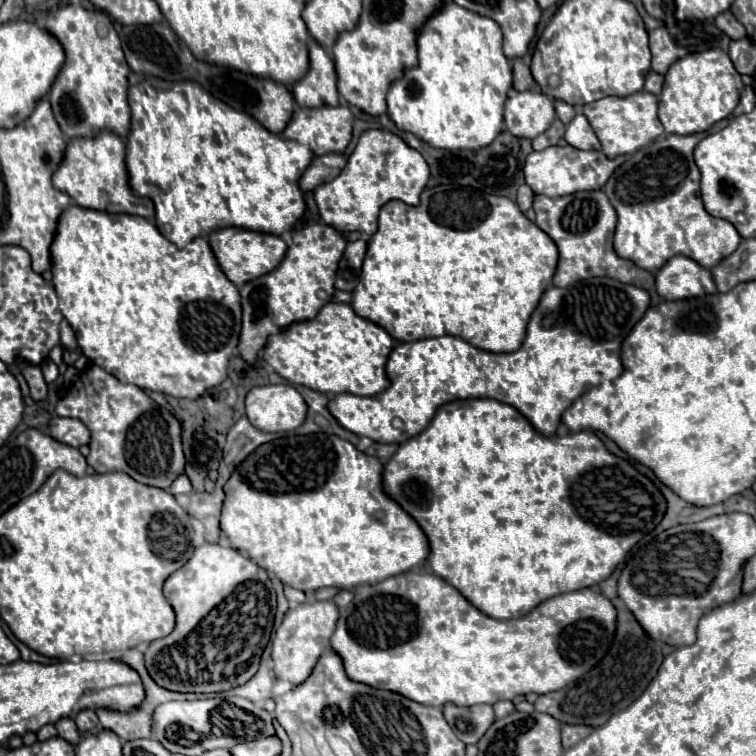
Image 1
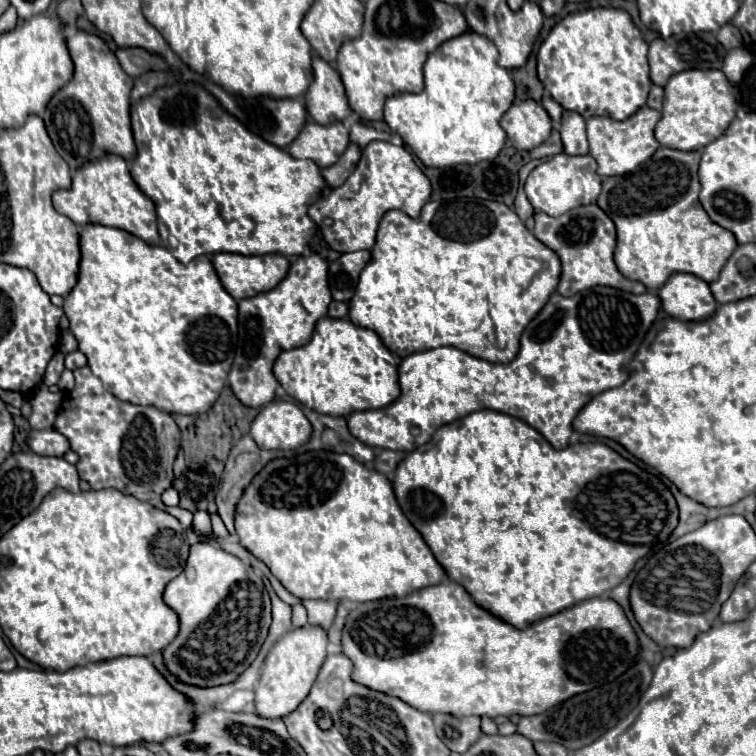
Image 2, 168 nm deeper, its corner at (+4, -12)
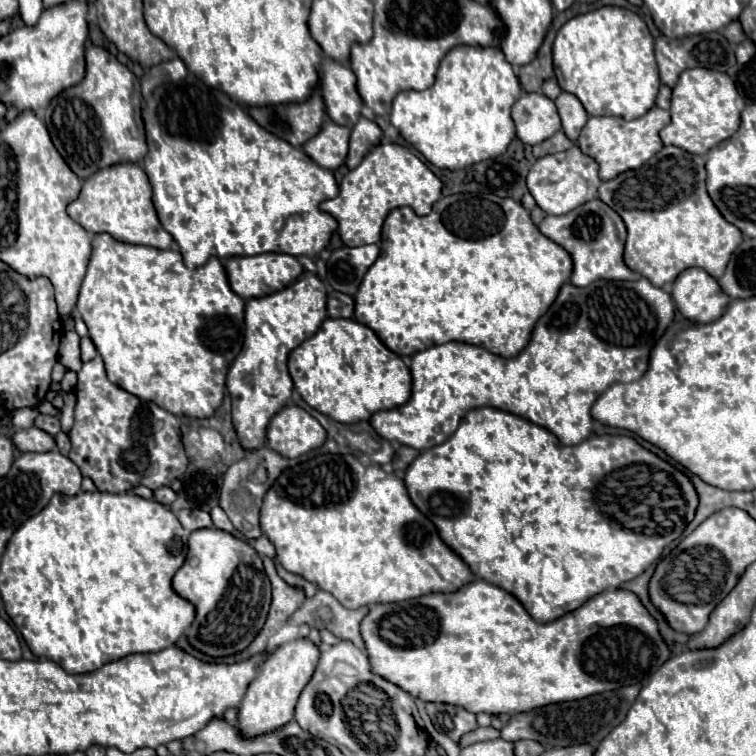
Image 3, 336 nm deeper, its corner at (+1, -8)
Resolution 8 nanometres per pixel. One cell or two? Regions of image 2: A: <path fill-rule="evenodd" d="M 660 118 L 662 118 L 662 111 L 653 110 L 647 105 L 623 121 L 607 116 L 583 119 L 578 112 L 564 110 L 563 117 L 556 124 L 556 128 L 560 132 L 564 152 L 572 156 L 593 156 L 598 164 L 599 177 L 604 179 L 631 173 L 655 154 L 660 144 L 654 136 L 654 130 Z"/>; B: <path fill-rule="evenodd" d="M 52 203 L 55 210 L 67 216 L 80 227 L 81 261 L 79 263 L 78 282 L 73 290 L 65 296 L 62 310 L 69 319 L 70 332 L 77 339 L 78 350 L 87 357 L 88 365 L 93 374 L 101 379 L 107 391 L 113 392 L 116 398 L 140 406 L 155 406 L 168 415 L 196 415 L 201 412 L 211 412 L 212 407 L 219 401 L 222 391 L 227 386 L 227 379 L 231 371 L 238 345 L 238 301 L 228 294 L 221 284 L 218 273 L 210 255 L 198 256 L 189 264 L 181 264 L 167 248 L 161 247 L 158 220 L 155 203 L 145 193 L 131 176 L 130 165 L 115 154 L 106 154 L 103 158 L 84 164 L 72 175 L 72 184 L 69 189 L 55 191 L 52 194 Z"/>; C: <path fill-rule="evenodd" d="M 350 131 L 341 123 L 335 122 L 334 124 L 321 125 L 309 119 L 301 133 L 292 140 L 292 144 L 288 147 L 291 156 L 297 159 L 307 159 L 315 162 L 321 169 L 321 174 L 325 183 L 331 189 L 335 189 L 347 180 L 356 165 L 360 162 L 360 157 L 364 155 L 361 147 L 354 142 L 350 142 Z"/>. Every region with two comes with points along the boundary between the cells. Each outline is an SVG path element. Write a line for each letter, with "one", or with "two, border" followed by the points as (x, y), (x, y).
A: two, border (586, 119), (585, 132), (588, 154)
B: two, border (81, 228), (87, 223), (99, 223), (128, 231), (150, 245), (159, 246)
C: two, border (350, 142), (337, 160), (321, 169)

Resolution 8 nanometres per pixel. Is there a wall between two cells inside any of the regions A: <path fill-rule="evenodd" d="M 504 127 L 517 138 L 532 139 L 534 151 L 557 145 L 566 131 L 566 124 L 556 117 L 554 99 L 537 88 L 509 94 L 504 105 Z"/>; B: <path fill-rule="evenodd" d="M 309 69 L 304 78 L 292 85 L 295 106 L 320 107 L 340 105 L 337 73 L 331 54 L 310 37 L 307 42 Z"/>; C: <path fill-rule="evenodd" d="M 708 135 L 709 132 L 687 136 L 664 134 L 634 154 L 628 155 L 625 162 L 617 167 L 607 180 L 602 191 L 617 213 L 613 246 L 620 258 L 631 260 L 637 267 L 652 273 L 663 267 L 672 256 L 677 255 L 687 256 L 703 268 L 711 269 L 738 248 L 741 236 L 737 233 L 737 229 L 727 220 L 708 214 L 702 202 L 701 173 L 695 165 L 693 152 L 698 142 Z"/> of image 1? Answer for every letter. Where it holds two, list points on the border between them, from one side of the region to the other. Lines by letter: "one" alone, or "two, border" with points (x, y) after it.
A: two, border (556, 117), (542, 132), (532, 139)
B: one
C: one

